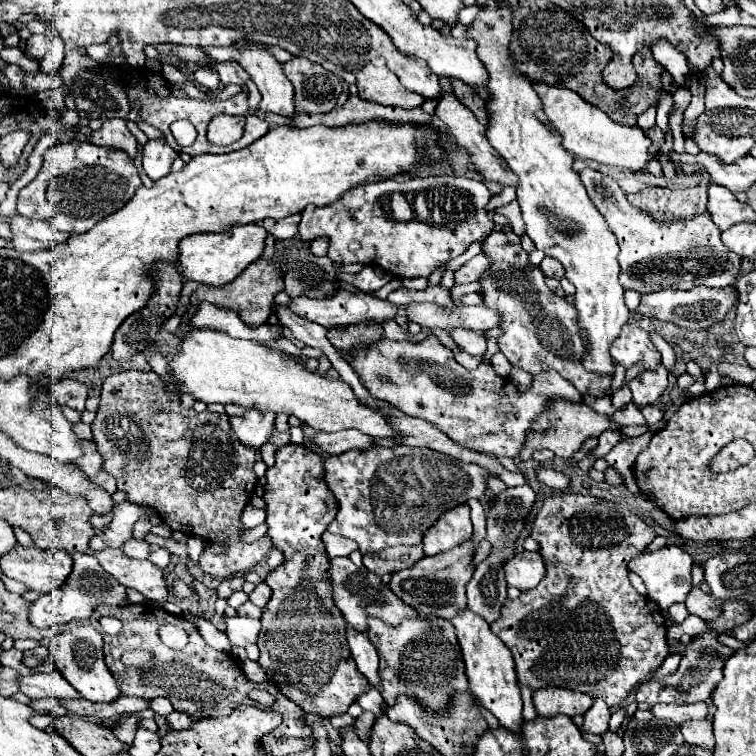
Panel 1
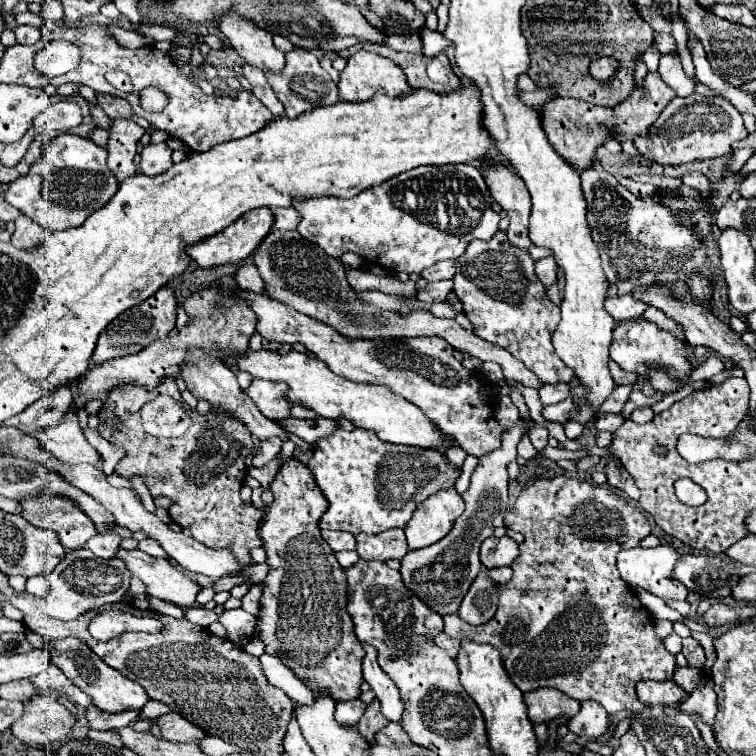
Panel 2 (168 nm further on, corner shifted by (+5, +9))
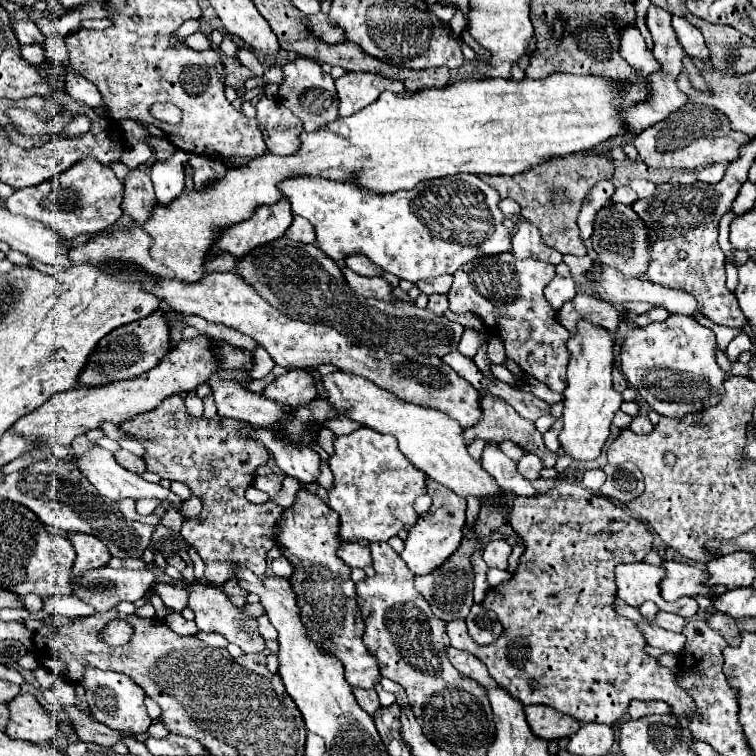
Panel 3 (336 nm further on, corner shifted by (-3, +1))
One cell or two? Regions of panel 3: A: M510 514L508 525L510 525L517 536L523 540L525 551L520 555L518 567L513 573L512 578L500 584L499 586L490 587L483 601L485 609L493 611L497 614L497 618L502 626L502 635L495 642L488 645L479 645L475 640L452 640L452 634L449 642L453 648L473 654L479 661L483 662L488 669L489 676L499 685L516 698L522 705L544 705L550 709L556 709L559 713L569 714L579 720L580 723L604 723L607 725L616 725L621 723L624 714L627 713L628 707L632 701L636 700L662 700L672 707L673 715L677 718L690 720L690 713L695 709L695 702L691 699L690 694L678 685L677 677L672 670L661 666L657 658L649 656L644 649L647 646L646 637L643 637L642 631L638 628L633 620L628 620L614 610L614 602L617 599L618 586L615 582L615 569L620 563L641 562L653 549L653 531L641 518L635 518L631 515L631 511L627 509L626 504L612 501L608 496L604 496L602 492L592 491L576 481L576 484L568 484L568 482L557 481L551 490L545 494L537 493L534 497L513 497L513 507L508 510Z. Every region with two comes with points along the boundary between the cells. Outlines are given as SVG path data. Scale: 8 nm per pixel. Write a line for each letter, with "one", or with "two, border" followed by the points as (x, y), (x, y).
A: one

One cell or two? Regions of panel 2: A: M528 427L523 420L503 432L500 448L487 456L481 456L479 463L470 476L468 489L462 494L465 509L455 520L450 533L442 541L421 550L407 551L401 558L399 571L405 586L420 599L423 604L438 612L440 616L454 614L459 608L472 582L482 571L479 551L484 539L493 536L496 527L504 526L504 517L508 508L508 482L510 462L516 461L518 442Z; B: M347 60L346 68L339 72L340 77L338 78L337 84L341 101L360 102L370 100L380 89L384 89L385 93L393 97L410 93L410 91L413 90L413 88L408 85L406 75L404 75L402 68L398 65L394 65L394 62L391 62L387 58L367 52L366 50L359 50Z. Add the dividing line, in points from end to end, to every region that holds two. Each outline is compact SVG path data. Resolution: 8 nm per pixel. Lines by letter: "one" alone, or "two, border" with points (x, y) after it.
A: one
B: one

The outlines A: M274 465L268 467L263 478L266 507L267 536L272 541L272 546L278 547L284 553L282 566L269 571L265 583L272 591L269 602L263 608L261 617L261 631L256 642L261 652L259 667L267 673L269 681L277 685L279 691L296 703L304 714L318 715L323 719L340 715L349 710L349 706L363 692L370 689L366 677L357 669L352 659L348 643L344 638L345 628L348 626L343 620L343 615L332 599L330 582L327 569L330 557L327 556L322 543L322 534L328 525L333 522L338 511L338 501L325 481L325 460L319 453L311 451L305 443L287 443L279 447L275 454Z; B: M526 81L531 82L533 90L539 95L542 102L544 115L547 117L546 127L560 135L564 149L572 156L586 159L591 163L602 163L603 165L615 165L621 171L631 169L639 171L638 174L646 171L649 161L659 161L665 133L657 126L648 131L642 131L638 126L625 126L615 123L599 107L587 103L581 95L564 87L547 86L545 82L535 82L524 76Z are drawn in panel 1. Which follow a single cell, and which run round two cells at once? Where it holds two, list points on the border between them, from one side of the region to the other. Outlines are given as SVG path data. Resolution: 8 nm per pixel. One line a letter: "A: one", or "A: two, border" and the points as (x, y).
A: one
B: two, border (646, 131), (645, 133), (651, 141), (649, 149), (652, 152), (658, 152)

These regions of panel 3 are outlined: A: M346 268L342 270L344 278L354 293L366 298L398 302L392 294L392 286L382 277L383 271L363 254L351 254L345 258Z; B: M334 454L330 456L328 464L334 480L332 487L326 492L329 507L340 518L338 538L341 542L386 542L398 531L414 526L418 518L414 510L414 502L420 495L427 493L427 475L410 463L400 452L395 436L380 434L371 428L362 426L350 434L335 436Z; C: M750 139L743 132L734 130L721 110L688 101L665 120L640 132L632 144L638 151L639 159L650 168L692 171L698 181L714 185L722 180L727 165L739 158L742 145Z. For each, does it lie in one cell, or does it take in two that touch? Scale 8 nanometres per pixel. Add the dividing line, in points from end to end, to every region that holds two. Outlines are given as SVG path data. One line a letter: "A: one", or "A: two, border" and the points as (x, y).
A: two, border (346, 267), (362, 275), (381, 276)
B: one
C: two, border (726, 165), (722, 162), (710, 163), (695, 172)

